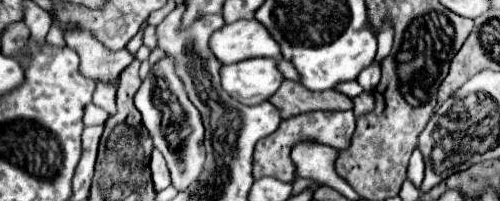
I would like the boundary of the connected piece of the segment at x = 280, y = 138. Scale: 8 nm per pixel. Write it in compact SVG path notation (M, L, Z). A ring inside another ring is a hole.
M351 110L347 112L309 112L309 114L297 114L295 118L287 118L281 120L279 128L261 138L255 146L255 158L253 158L253 178L263 178L263 176L271 176L277 178L281 182L289 182L293 184L297 180L297 168L293 166L293 160L289 156L293 144L297 140L305 140L305 138L315 138L315 140L349 140L353 136L355 130L355 116Z

